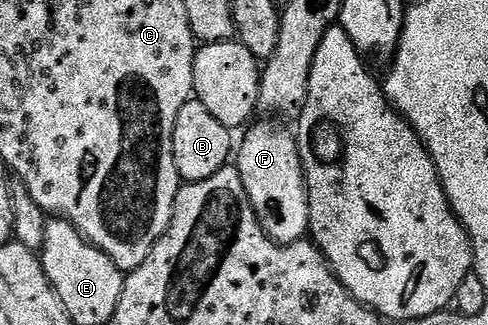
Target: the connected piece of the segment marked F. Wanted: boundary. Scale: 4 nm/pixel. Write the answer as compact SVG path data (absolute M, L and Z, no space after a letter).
M255 121L245 131L247 134L243 136L242 142L240 138L236 146L236 165L240 172L240 180L244 180L244 192L248 192L262 231L273 242L287 246L293 242L303 241L310 232L310 205L306 191L306 177L295 131L285 130L278 123L281 121L266 121L270 122Z

